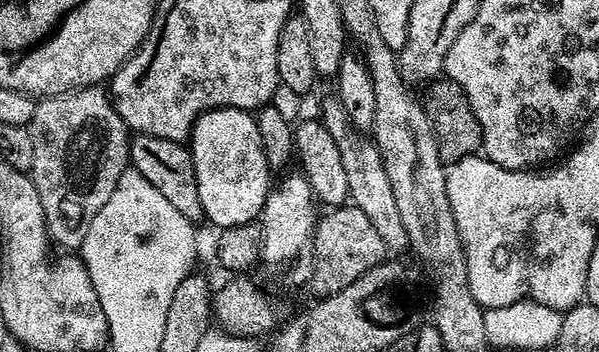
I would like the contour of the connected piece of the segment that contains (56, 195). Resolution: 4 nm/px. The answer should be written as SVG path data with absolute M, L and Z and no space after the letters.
M92 85L80 87L69 95L40 98L36 102L35 116L31 118L29 130L33 137L33 165L29 174L35 182L37 197L41 197L47 238L54 246L56 243L64 247L64 252L78 252L85 241L85 233L89 233L93 217L97 217L101 205L109 201L113 189L117 189L117 181L128 170L129 128L115 112L110 94L102 86Z

